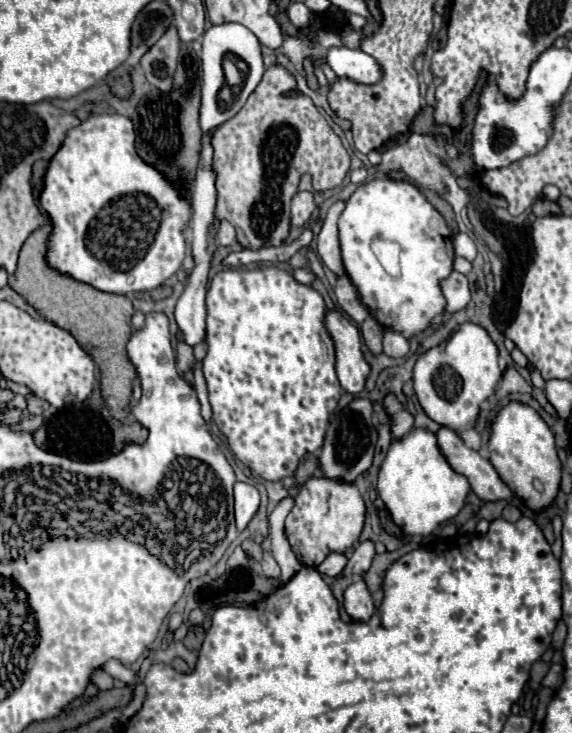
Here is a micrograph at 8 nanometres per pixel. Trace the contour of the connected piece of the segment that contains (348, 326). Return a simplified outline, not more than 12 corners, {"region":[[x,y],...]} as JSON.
{"region":[[326,312],[344,392],[360,394],[370,376],[360,330]]}

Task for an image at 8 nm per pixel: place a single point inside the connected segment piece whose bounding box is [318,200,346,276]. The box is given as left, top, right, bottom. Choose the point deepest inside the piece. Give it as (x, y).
(328, 242)

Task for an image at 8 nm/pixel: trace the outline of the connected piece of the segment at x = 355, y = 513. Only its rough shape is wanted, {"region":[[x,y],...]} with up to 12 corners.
{"region":[[310,478],[286,536],[304,566],[352,548],[366,506],[356,484]]}

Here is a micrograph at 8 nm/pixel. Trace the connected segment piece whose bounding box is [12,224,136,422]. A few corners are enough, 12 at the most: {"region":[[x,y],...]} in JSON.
{"region":[[52,224],[24,242],[12,288],[72,332],[116,420],[130,414],[132,300],[46,260]]}

